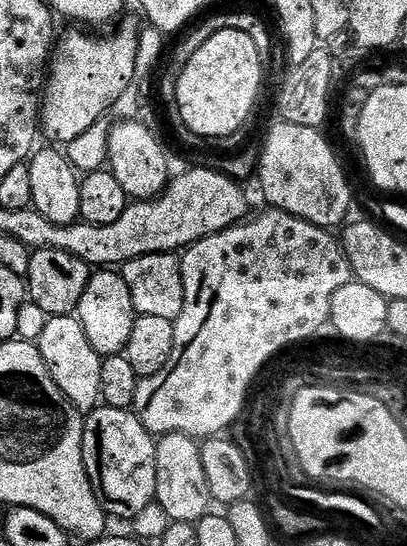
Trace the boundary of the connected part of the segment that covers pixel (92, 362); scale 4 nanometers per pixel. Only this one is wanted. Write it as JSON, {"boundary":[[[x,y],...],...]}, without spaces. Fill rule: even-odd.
{"boundary":[[[49,317],[39,339],[40,354],[62,395],[70,399],[70,403],[81,414],[87,415],[101,404],[102,391],[102,358],[94,347],[90,347],[90,339],[86,339],[86,331],[82,328],[79,317]]]}

